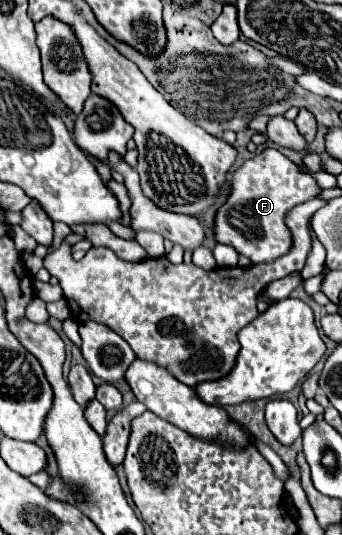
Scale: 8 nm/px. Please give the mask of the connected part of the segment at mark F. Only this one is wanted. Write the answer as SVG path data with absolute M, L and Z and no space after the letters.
M265 148L233 172L227 202L215 214L215 240L233 246L253 264L271 262L291 248L291 232L285 226L287 210L315 198L317 192L319 186L309 174L301 174L297 164L275 148Z

